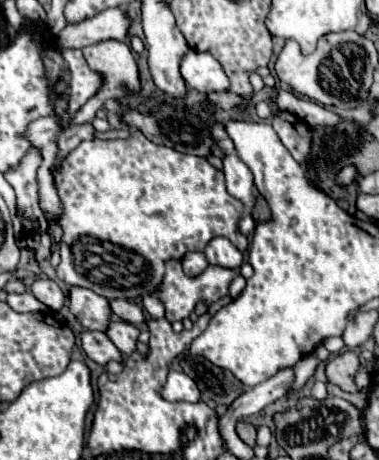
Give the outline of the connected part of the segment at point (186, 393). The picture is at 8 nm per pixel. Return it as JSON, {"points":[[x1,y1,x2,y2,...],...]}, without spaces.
{"points":[[170,371,170,373,168,373,168,379,166,379,160,395,162,395,166,401,190,401,190,403,200,401,200,391,198,391,198,387,196,387,194,381,192,381,186,373,182,373,182,371]]}

